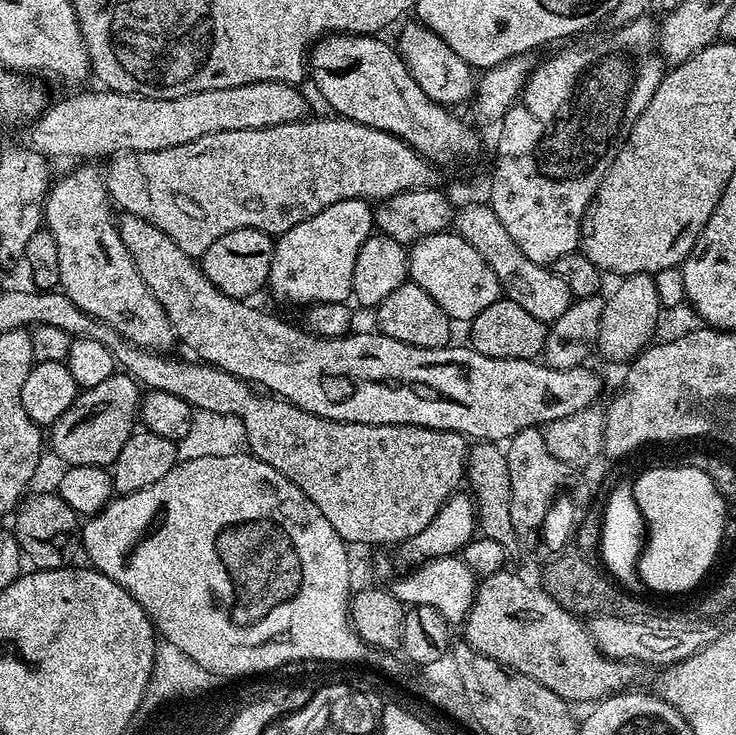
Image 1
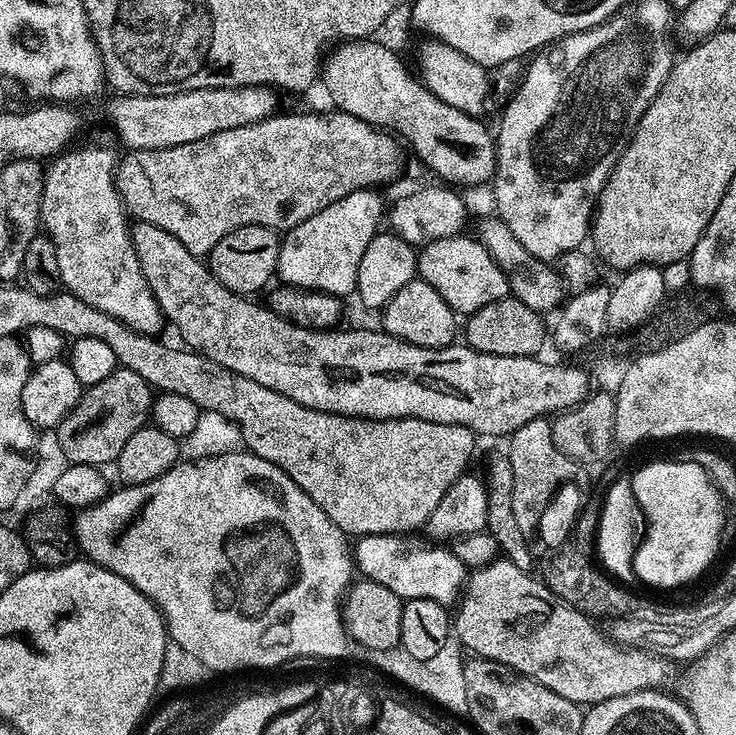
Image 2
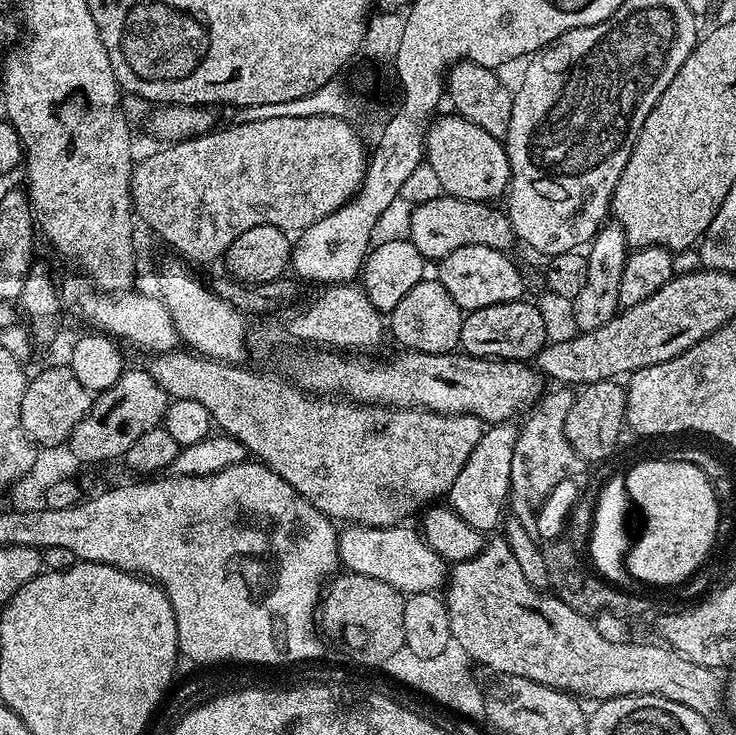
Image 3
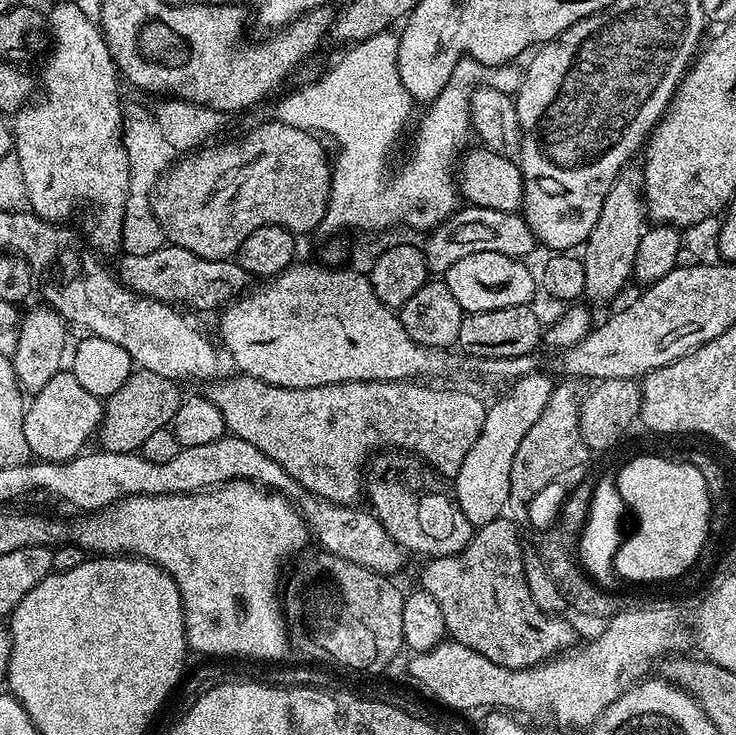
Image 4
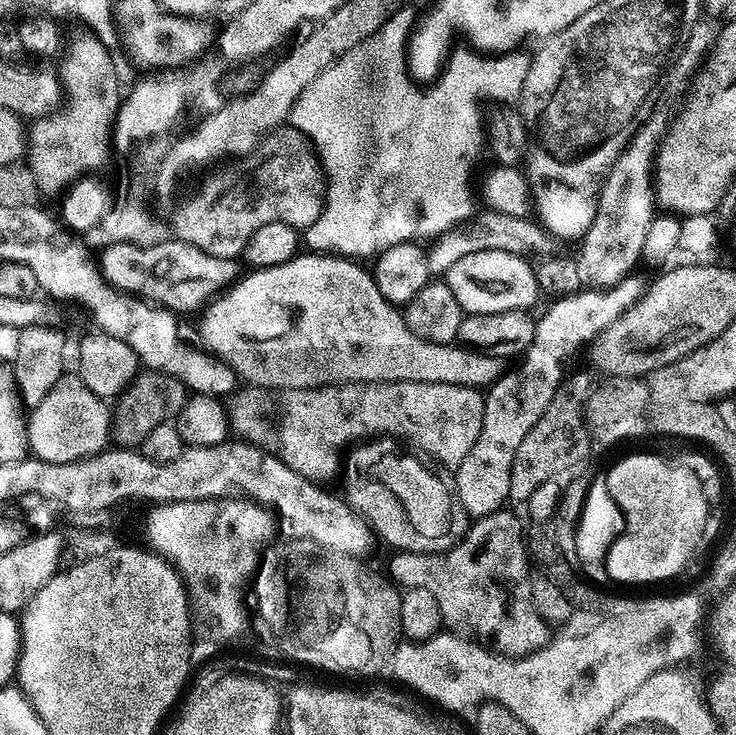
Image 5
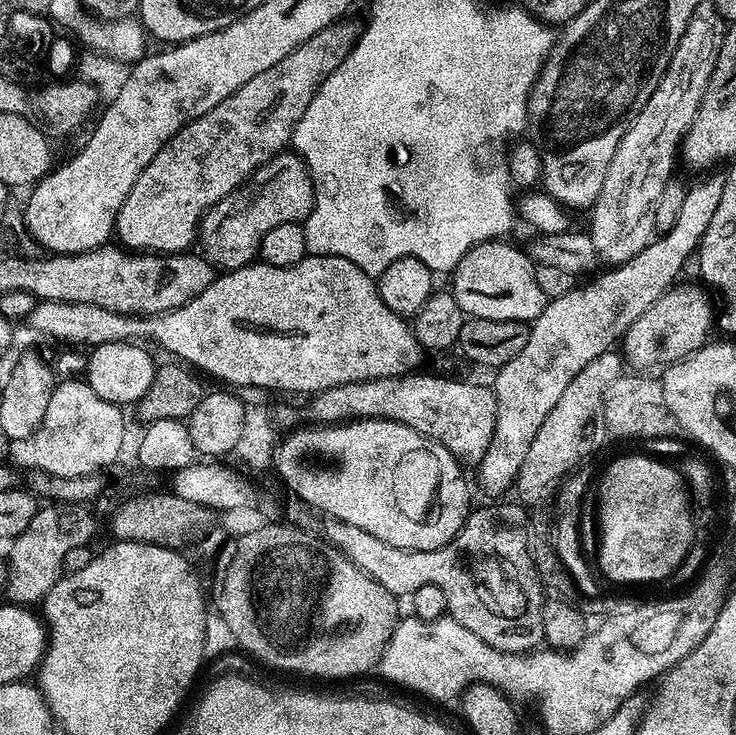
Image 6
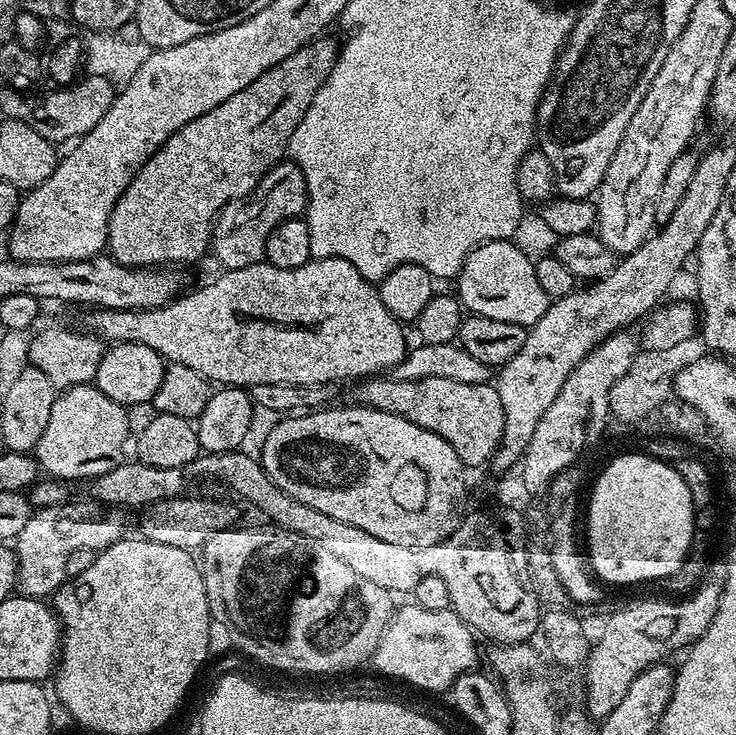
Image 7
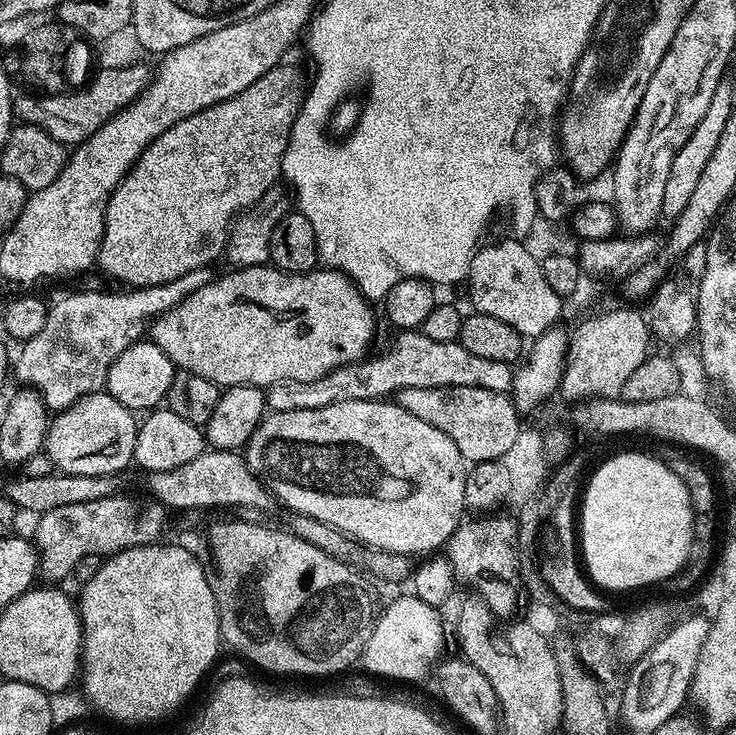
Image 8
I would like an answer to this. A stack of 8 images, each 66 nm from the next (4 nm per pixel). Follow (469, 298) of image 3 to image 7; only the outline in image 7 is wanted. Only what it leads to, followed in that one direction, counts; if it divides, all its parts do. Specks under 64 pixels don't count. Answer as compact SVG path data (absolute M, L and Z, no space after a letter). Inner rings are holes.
M488 240L468 253L458 277L458 299L471 315L498 318L531 326L546 314L550 303L538 282L534 260L527 257L512 240Z

